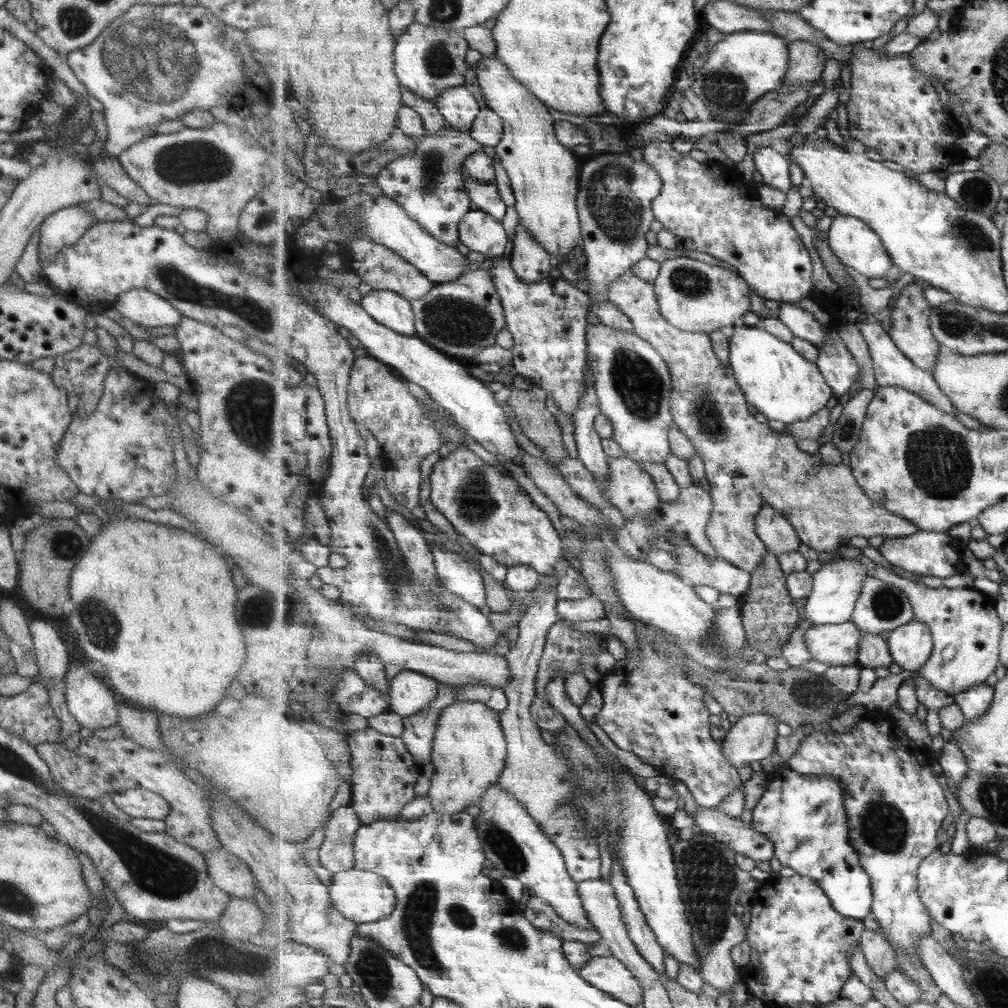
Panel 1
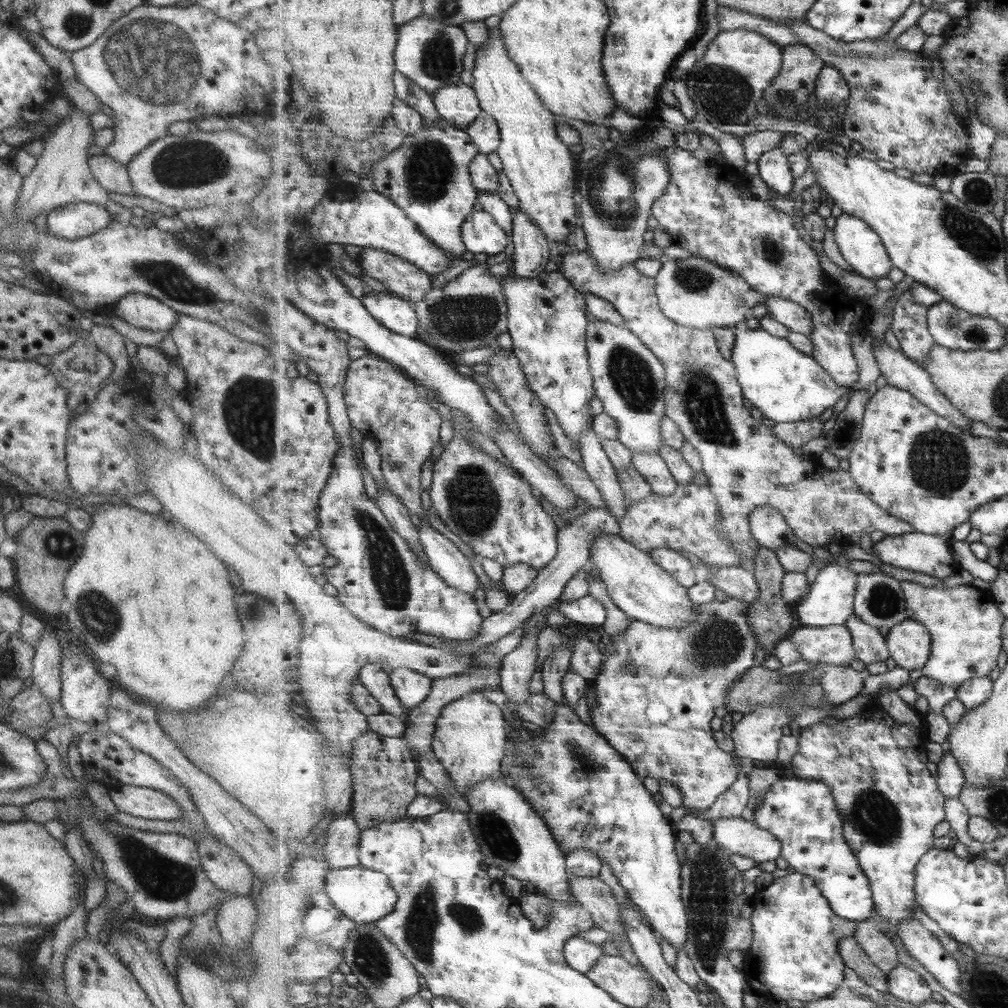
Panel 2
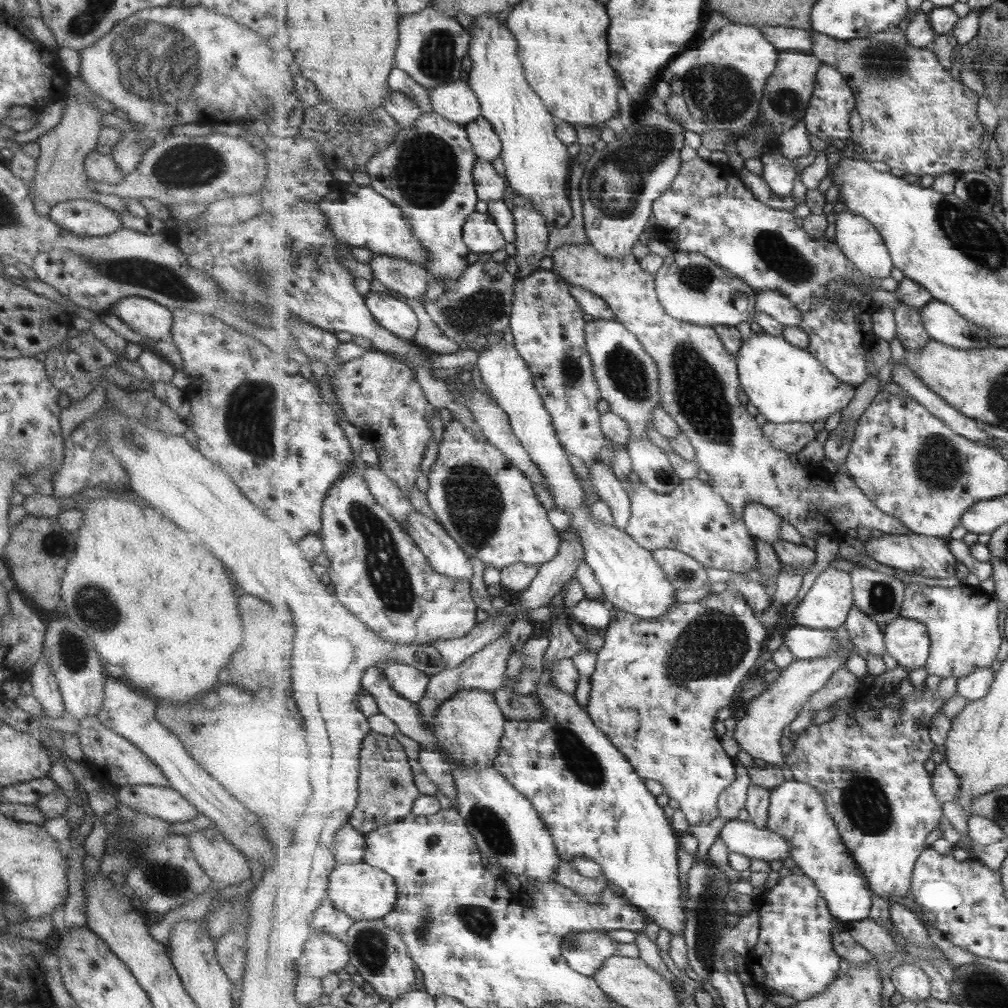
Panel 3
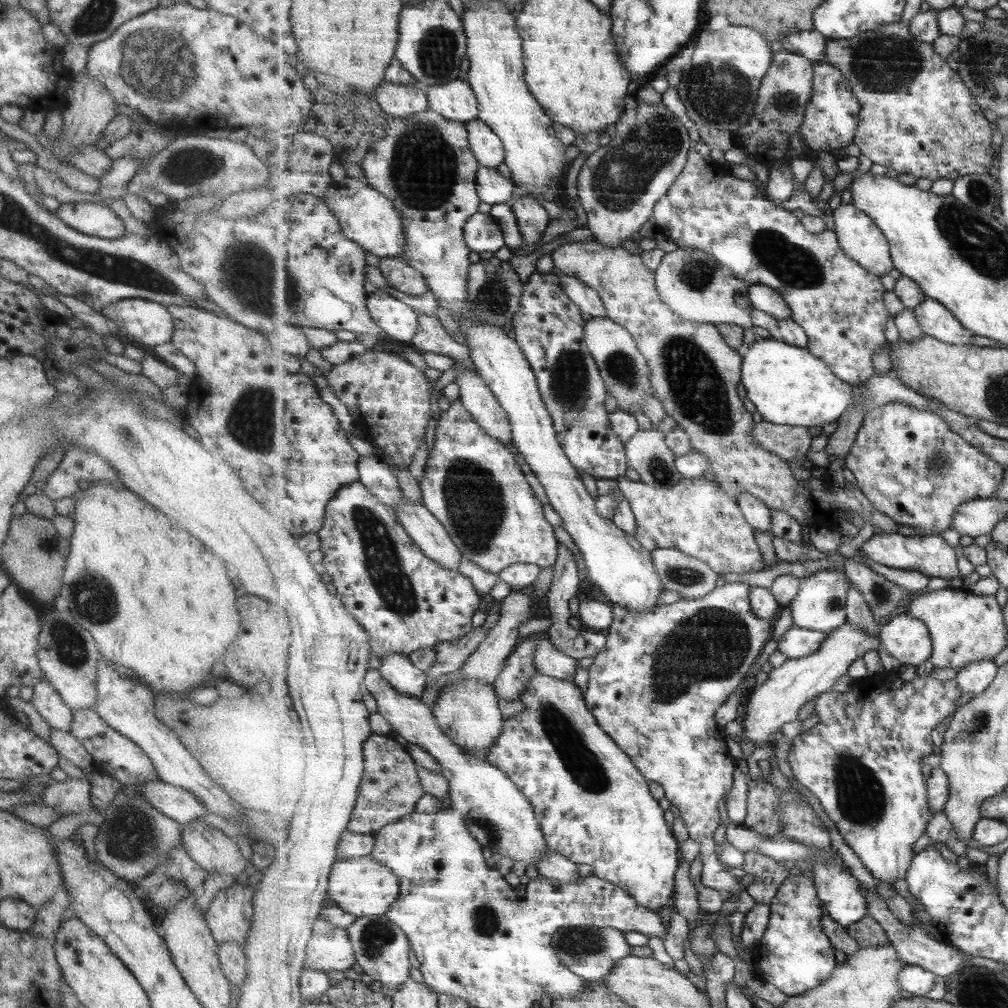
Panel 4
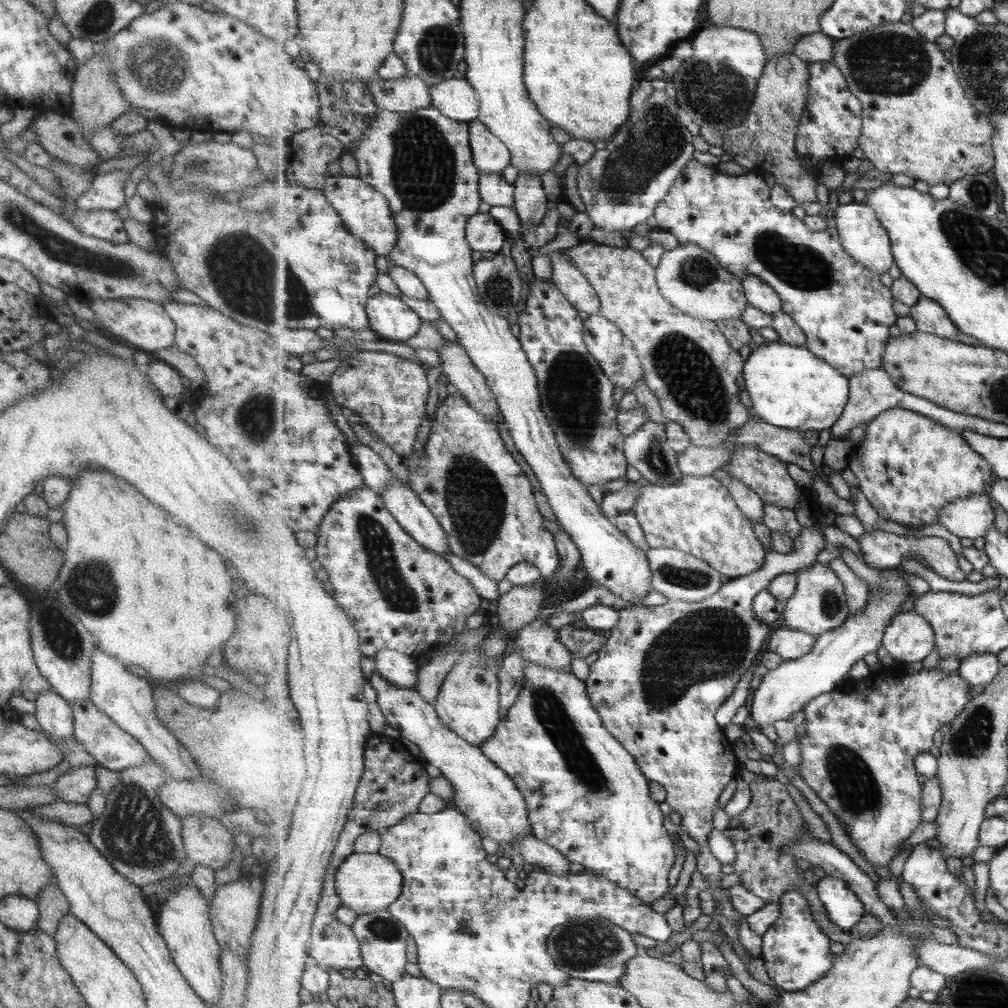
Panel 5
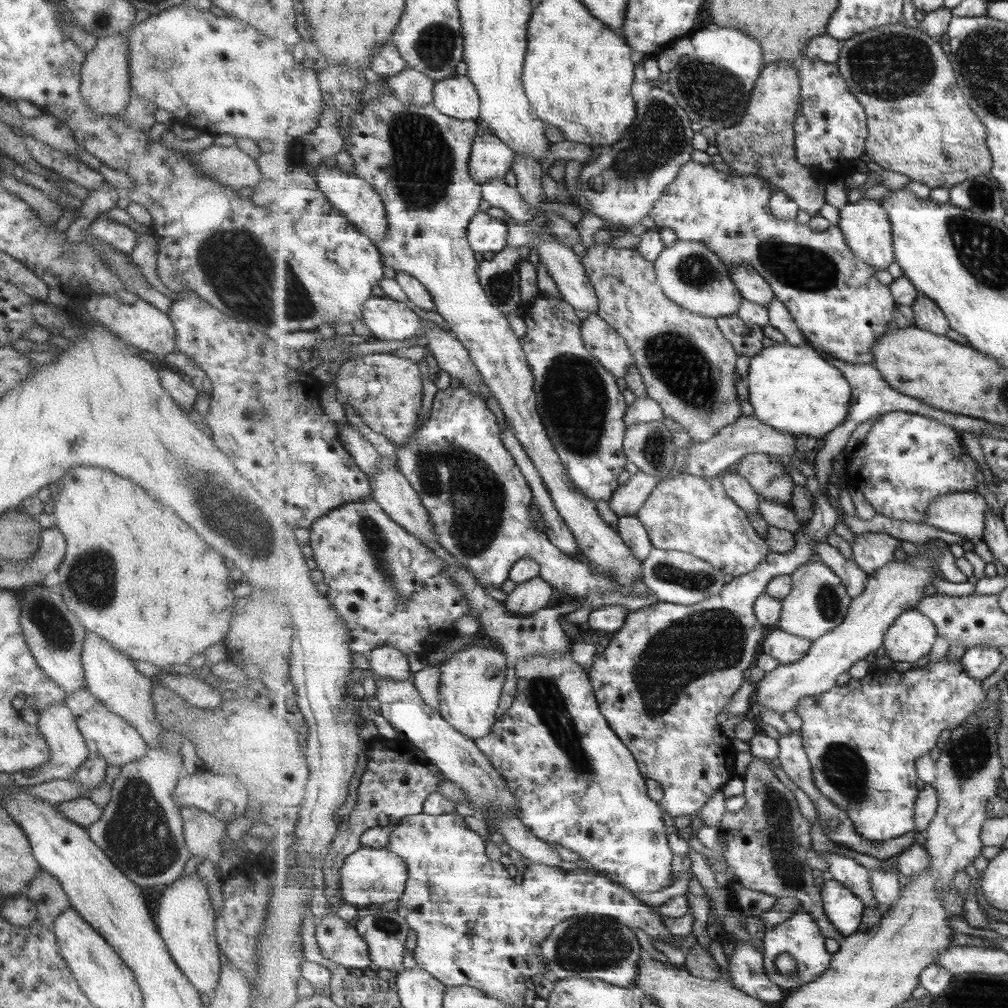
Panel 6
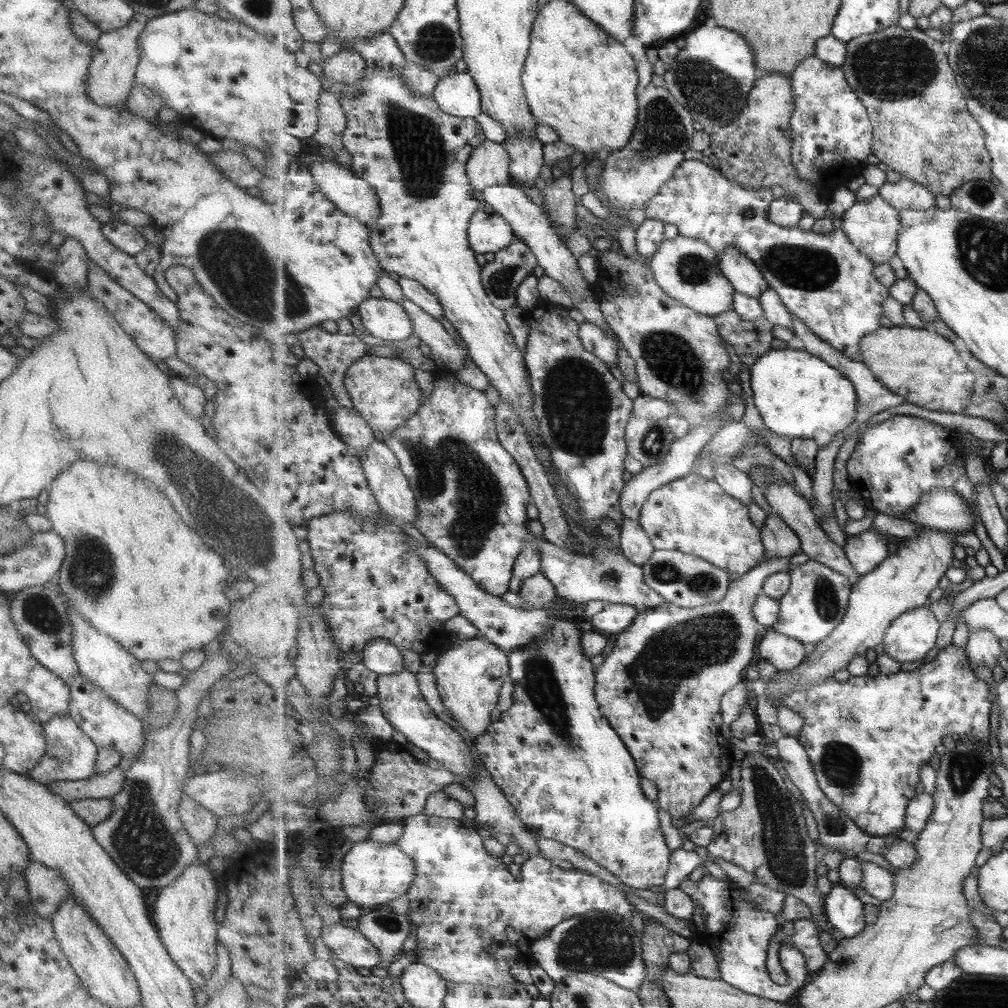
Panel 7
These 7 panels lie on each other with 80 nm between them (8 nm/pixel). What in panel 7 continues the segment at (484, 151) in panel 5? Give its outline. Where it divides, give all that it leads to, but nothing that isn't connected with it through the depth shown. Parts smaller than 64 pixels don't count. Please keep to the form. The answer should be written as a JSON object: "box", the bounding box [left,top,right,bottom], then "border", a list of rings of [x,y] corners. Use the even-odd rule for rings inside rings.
{"box":[468,140,511,190],"border":[[[486,140],[471,153],[468,175],[477,190],[495,185],[510,184],[511,157],[505,141],[502,143]]]}

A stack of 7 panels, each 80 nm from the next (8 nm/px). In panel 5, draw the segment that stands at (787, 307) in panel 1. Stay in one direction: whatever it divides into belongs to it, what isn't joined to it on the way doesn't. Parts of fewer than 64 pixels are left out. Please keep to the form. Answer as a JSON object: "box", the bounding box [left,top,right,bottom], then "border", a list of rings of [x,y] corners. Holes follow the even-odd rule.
{"box":[741,275,784,316],"border":[[[752,275],[745,277],[741,282],[750,306],[773,316],[784,312],[779,294],[767,282],[763,281],[763,278]]]}

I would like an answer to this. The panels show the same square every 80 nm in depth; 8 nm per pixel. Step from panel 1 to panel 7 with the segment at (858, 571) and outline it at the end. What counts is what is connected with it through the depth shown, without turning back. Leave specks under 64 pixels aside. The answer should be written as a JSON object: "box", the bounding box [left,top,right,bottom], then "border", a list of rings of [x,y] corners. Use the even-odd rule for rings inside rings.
{"box":[771,559,853,645],"border":[[[813,559],[797,565],[789,573],[792,576],[792,585],[790,591],[780,600],[780,617],[771,630],[789,635],[806,645],[816,645],[826,640],[846,617],[853,592],[850,579]]]}

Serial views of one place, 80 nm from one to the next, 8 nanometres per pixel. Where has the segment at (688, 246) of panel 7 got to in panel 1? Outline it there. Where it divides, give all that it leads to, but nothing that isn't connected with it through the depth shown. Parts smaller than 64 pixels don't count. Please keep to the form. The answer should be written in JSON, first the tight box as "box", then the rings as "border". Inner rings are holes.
{"box":[655,256,751,336],"border":[[[680,256],[663,261],[655,287],[661,315],[675,328],[685,332],[701,332],[710,336],[715,331],[730,331],[735,327],[735,322],[751,310],[751,288],[737,272],[719,266],[709,266],[690,257]]]}

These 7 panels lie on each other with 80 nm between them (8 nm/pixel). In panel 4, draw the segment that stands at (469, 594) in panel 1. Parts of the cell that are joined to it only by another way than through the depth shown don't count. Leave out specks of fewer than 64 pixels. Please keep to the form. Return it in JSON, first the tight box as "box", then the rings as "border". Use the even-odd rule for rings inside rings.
{"box":[395,497,465,570],"border":[[[404,497],[402,504],[395,508],[398,514],[399,520],[406,528],[406,531],[410,534],[410,537],[422,548],[423,553],[427,557],[435,560],[439,566],[448,568],[449,570],[460,570],[460,566],[465,560],[461,554],[461,550],[455,544],[455,541],[451,538],[449,531],[443,526],[440,520],[425,506],[419,505],[410,499]]]}

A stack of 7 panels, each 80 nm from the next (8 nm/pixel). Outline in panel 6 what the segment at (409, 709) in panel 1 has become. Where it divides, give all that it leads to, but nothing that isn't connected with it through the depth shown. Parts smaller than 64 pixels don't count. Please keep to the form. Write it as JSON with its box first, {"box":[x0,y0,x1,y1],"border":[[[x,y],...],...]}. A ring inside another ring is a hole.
{"box":[369,646,414,680],"border":[[[380,646],[369,654],[371,670],[385,679],[409,680],[414,672],[406,654],[393,646]]]}

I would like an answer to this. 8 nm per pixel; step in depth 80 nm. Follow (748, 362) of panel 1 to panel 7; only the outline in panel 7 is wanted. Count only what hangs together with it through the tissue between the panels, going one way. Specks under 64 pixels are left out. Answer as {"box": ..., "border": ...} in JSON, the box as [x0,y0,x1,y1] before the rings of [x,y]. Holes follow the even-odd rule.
{"box":[749,346,859,447],"border":[[[801,346],[797,349],[788,347],[772,349],[758,358],[749,371],[754,405],[763,423],[782,438],[807,437],[816,440],[822,447],[829,445],[835,437],[842,435],[842,432],[848,429],[859,416],[858,391],[854,382],[851,382],[851,379],[847,378],[841,370],[837,370],[820,356],[811,354]]]}

